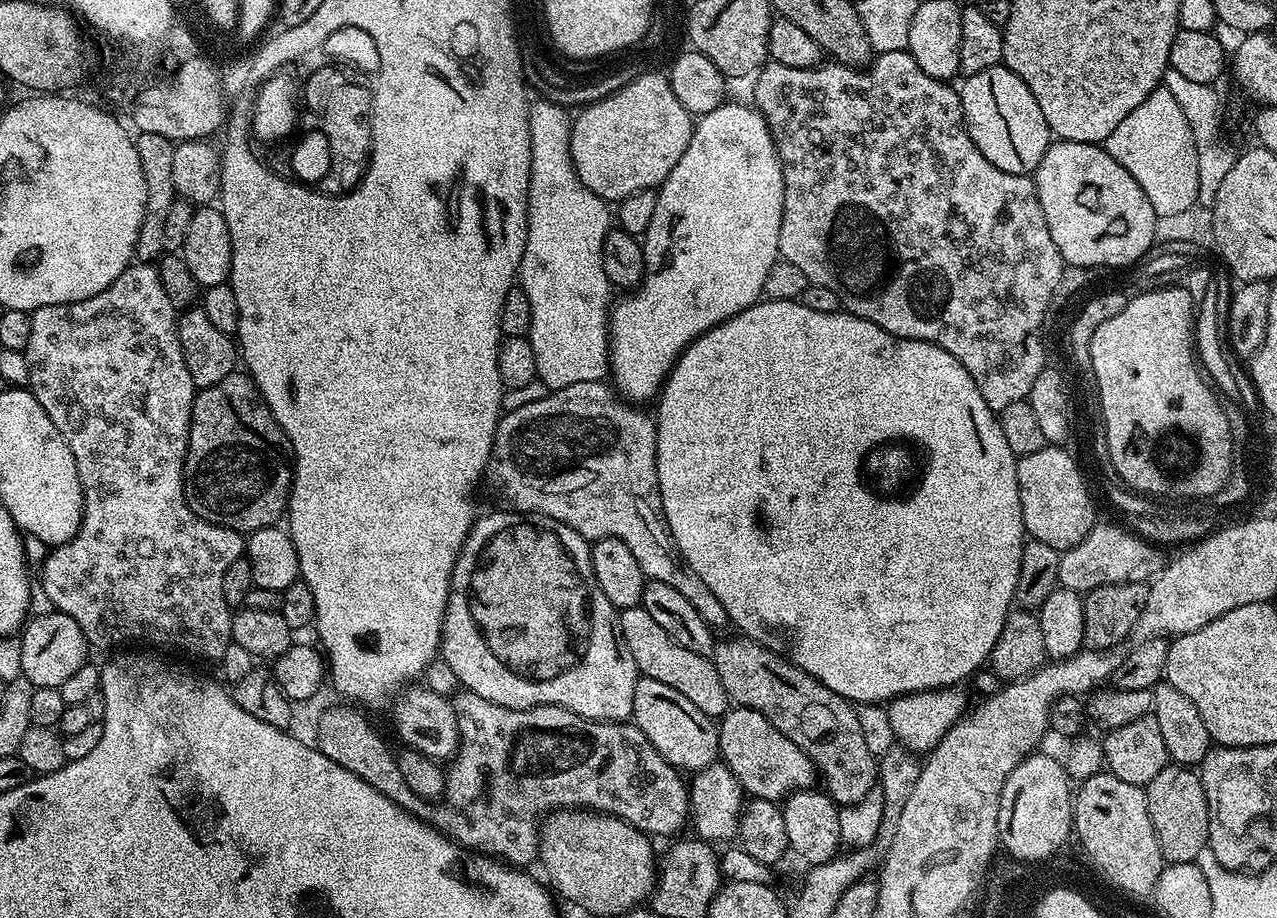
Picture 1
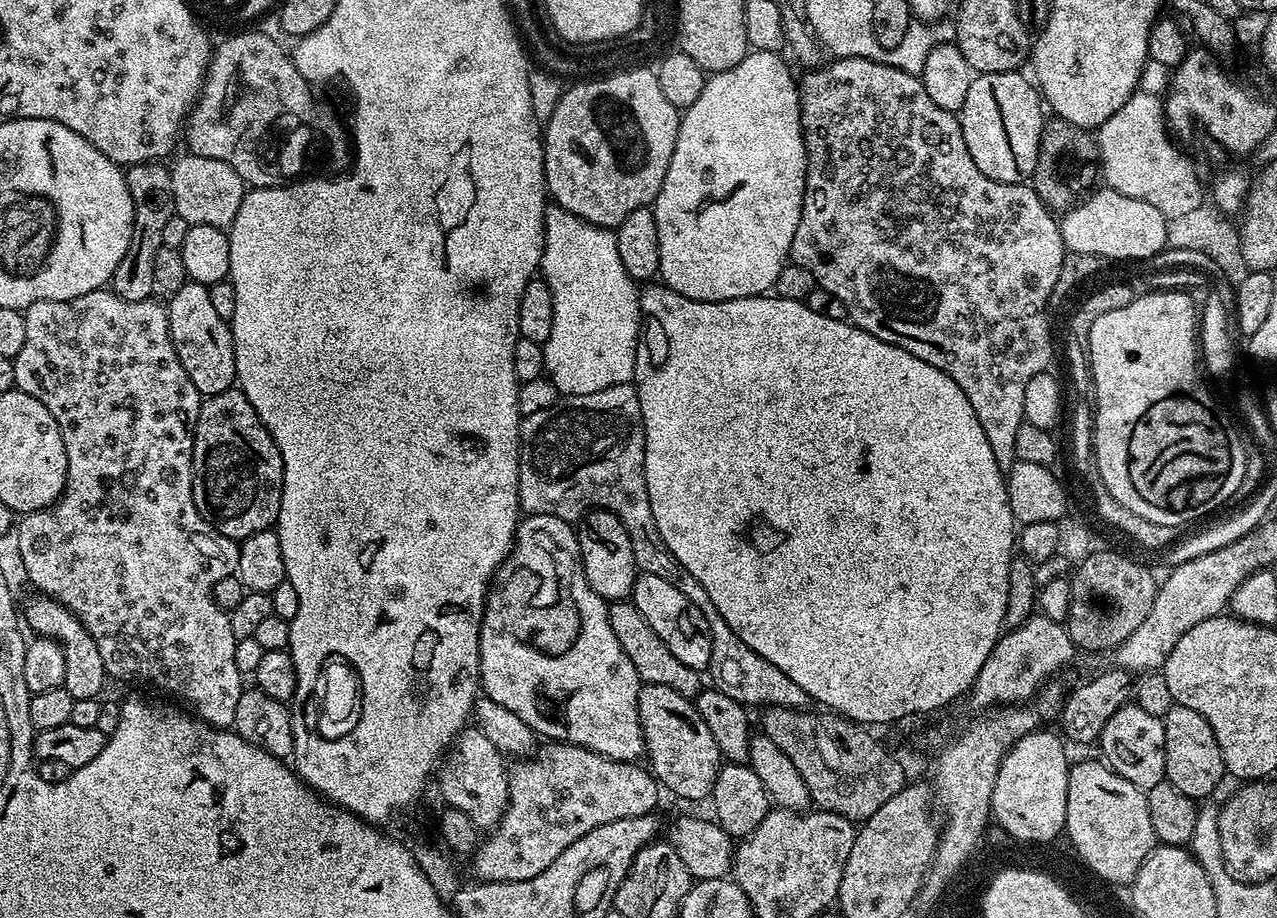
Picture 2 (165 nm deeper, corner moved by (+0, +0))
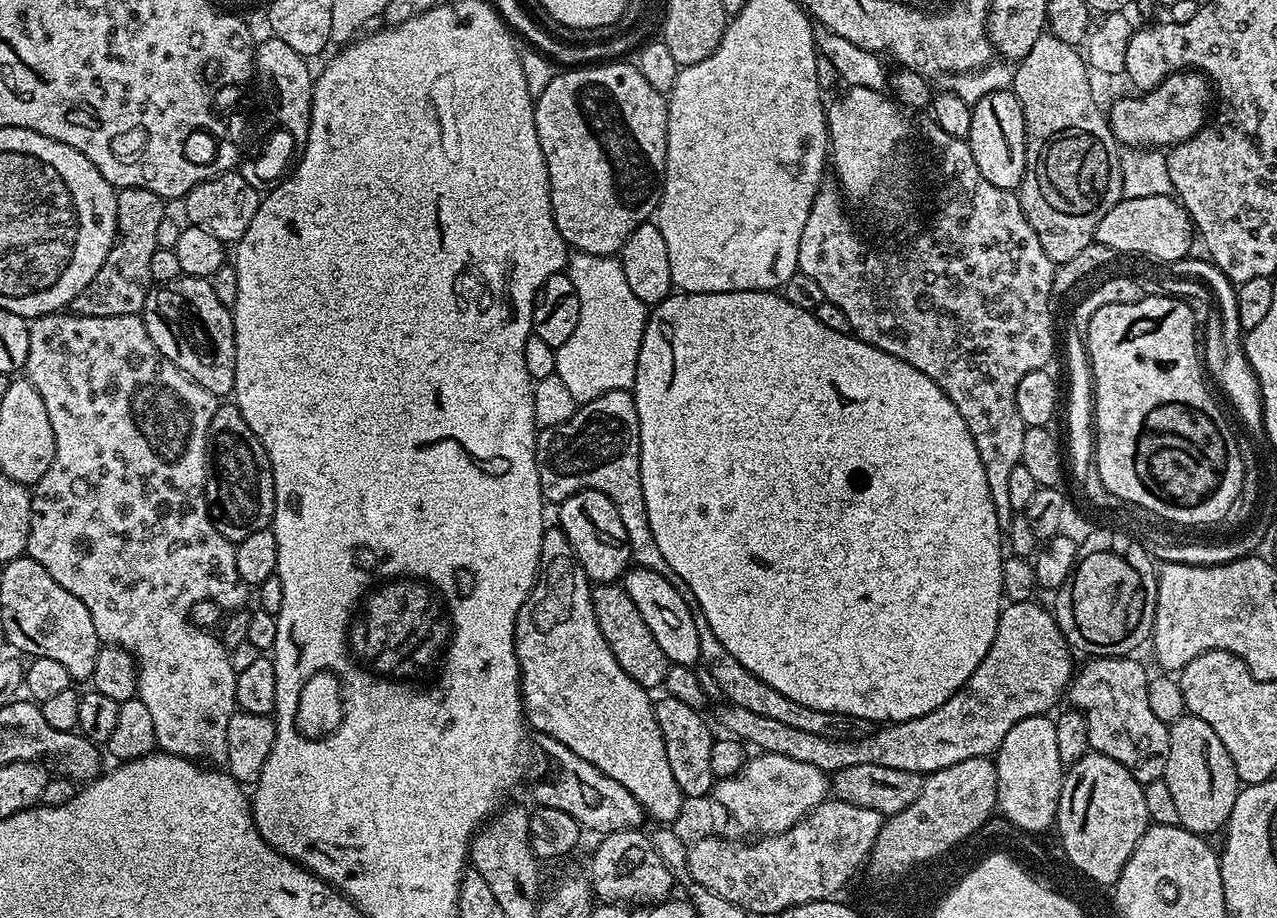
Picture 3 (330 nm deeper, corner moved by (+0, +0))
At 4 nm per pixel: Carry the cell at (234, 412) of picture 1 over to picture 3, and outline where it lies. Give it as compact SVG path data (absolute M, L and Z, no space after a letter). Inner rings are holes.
M224 403L217 407L214 418L210 418L204 497L218 534L227 540L239 542L271 525L272 517L276 514L276 491L268 451L254 430L250 430L235 403Z

